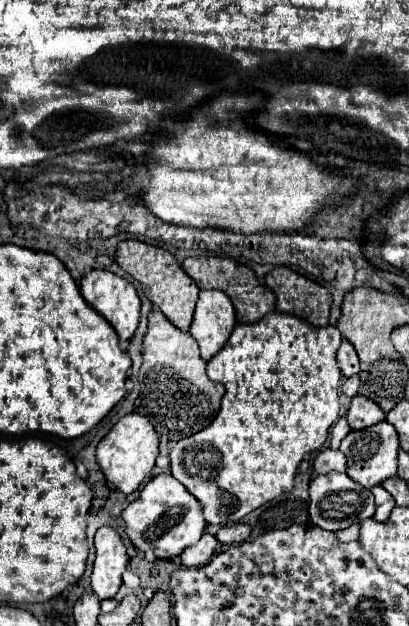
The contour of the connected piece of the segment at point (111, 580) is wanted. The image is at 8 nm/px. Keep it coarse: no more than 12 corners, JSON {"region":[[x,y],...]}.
{"region":[[112,527],[94,537],[90,577],[100,599],[112,599],[128,565],[126,547]]}

